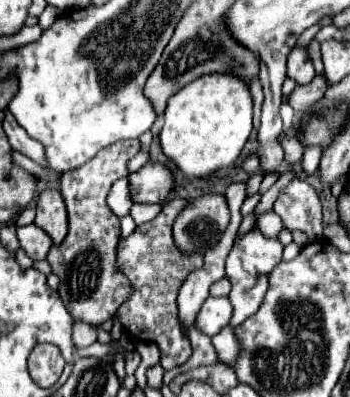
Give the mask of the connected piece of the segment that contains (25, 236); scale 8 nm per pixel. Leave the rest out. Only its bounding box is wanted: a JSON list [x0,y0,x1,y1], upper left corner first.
[17,225,51,259]

